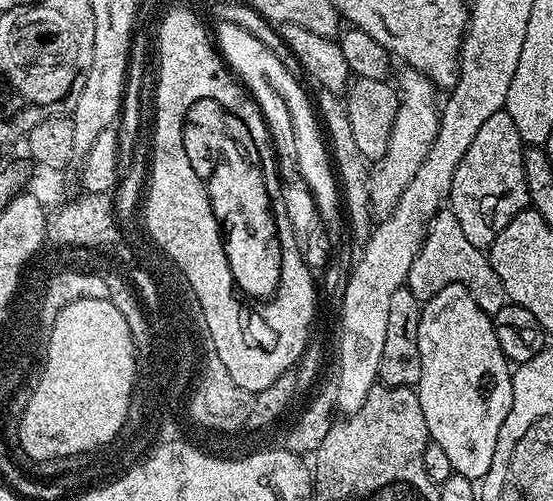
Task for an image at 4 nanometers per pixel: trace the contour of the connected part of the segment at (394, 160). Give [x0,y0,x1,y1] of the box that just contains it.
[369,66,441,218]

